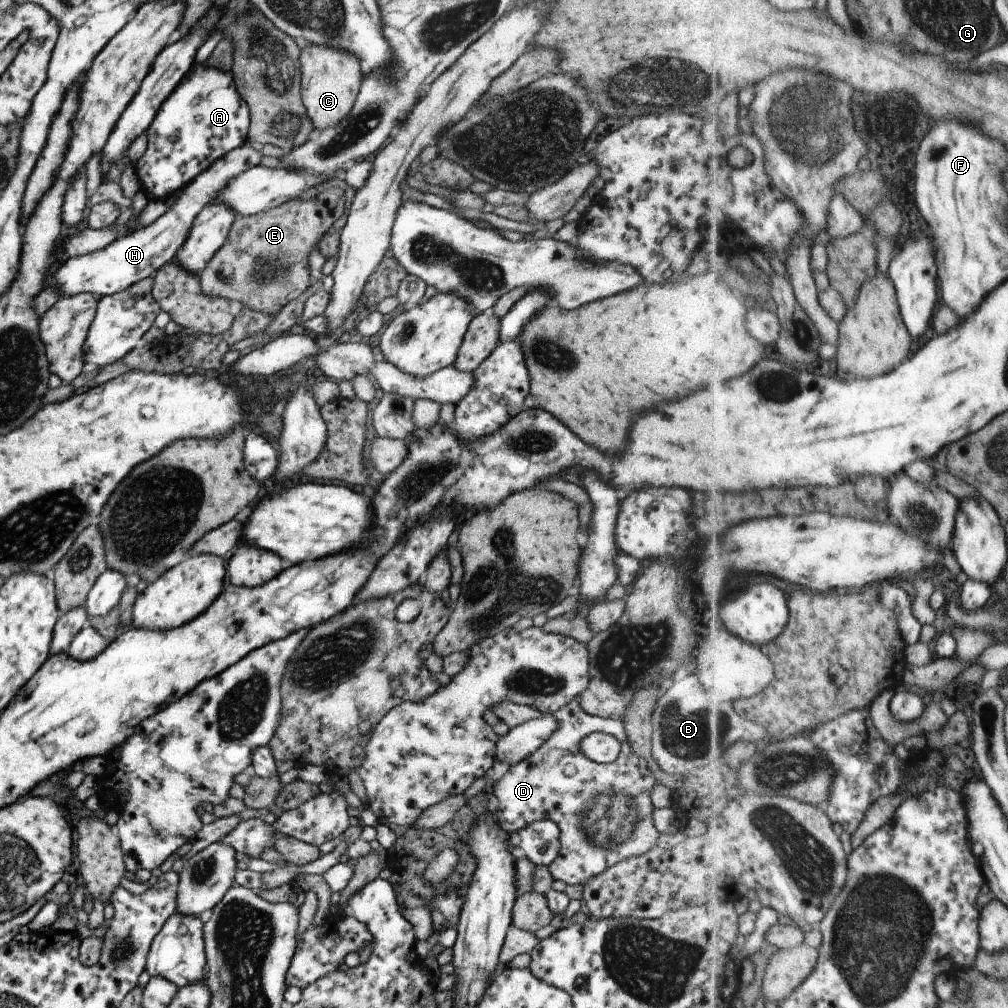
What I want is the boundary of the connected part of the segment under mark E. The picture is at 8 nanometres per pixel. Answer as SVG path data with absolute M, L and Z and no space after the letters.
M331 187L310 200L304 201L298 197L286 200L280 206L272 206L270 210L260 214L250 216L236 214L226 242L216 251L206 268L198 274L202 294L225 298L236 308L243 305L250 310L265 312L270 316L278 314L288 302L298 298L314 282L310 276L308 262L310 252L314 248L319 248L318 242L344 212L345 198L342 188Z

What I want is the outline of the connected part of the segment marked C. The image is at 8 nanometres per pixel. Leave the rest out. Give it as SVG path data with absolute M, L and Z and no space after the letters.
M307 44L300 52L300 66L301 98L315 131L336 126L342 118L350 114L360 92L363 78L360 60L350 52L342 52L330 46Z

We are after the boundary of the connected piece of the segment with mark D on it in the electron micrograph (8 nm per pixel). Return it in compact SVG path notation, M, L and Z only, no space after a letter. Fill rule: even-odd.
M577 699L571 700L553 715L556 717L558 726L552 732L552 736L534 754L511 766L502 777L492 784L491 792L496 805L496 809L493 811L502 830L513 838L519 830L532 822L550 819L557 824L560 830L561 848L558 856L547 867L552 872L554 880L582 886L590 878L602 874L602 871L614 866L617 862L640 856L656 846L660 833L653 821L654 807L650 800L650 792L659 782L648 770L646 760L633 753L620 718L605 719L586 714L580 708ZM595 732L612 735L620 742L621 751L614 762L594 762L580 752L580 742L588 734Z

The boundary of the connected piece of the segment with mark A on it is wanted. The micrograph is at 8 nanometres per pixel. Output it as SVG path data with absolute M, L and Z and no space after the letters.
M205 62L196 64L158 109L148 127L147 149L135 164L146 196L166 200L219 158L248 142L249 106L242 100L231 72Z

